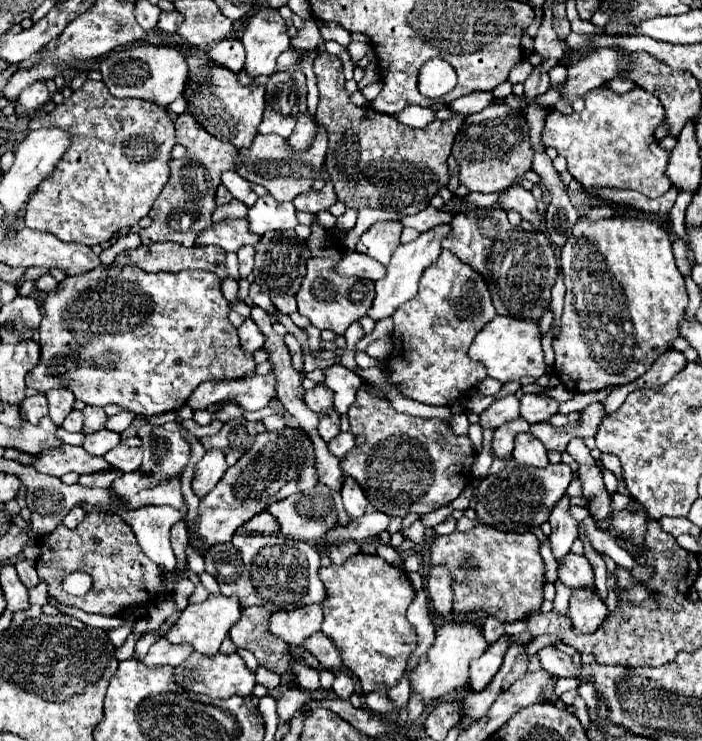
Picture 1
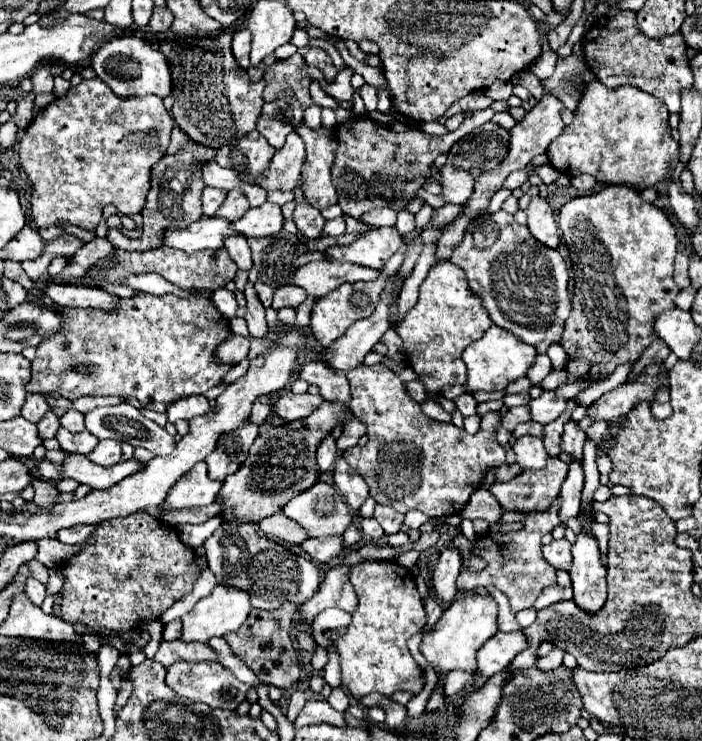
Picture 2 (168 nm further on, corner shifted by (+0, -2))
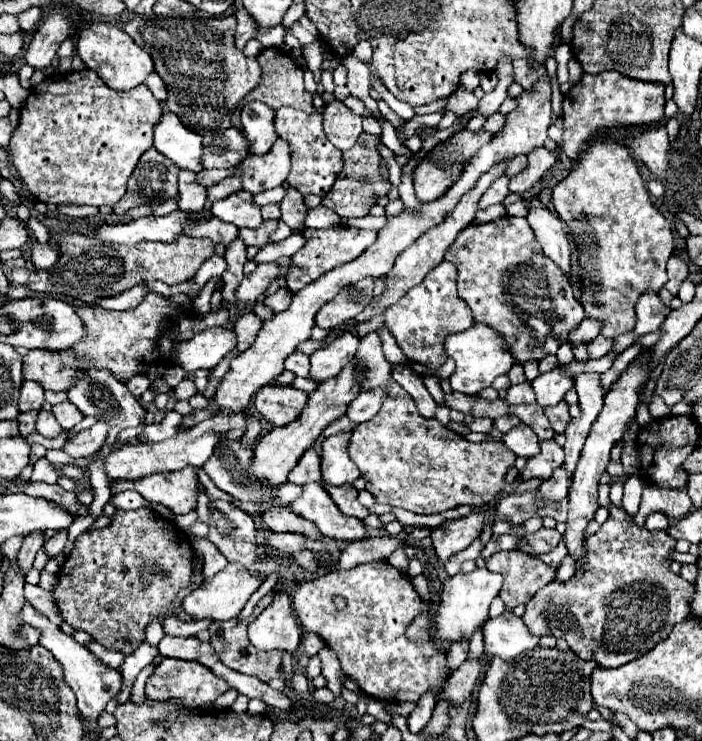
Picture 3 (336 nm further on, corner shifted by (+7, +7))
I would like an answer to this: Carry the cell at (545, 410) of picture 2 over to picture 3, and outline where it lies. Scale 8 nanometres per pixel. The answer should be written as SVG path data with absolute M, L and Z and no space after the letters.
M559 368L545 372L545 374L539 374L531 382L531 388L537 396L537 404L543 406L543 408L557 406L571 386L573 386L573 378L565 376Z

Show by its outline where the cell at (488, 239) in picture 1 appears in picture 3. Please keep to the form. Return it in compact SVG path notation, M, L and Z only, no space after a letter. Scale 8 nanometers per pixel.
M501 216L487 224L469 224L457 236L457 244L445 254L445 260L457 266L457 290L459 296L467 302L473 312L475 322L485 322L501 332L509 346L513 348L515 360L541 360L547 354L555 354L563 342L567 342L567 334L579 326L585 318L585 312L577 298L573 296L569 278L563 274L557 264L541 252L533 230L529 228L525 218Z

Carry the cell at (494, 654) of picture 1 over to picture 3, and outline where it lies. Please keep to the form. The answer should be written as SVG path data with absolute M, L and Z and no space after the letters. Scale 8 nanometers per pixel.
M503 612L497 618L489 618L483 626L483 638L485 656L497 656L501 660L513 660L539 644L539 638L533 636L525 628L523 620L513 612Z

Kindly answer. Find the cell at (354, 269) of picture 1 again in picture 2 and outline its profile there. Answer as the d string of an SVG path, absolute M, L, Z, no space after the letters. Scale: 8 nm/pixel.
M310 261L292 273L290 285L302 287L310 297L318 299L340 287L342 283L356 281L374 281L378 277L378 269L368 269L352 263L340 261Z

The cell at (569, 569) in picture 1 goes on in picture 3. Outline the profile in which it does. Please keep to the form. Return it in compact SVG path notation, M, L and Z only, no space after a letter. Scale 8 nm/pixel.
M541 528L539 532L535 534L527 534L523 536L529 546L537 552L537 554L543 554L543 552L551 552L559 542L561 542L561 534L553 528L553 530L547 530L547 528Z

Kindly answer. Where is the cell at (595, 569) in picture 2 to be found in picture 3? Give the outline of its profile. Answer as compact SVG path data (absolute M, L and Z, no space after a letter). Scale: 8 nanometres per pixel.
M629 368L611 386L611 390L605 396L603 410L601 410L601 414L597 416L597 420L591 426L591 432L589 432L587 442L583 446L581 458L579 458L577 468L573 472L573 482L569 486L569 518L567 518L567 530L563 534L563 540L567 544L569 556L575 558L575 568L577 570L581 570L583 558L587 554L587 548L585 548L585 528L593 520L595 512L599 510L599 504L597 504L599 476L605 472L605 468L609 464L609 452L611 452L611 448L621 440L621 436L623 436L629 420L635 416L637 388L641 388L641 384L645 384L645 382L647 382L645 380L645 372L641 372L641 368Z

